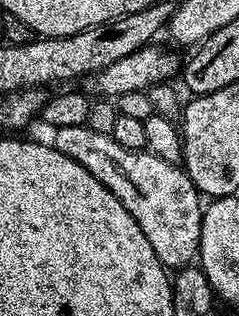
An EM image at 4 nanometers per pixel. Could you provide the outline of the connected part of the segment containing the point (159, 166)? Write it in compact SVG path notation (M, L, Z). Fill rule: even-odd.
M66 126L54 132L52 145L56 151L78 161L84 169L108 189L138 221L138 229L146 233L146 241L154 245L158 261L166 269L189 266L200 249L200 216L202 197L188 179L183 166L162 161L146 149L127 151L111 135L97 133L85 126Z

